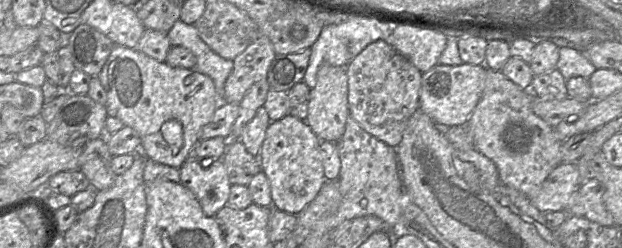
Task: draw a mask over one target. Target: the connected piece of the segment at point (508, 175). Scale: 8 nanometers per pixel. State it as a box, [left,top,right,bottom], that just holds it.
[465,69,563,197]

